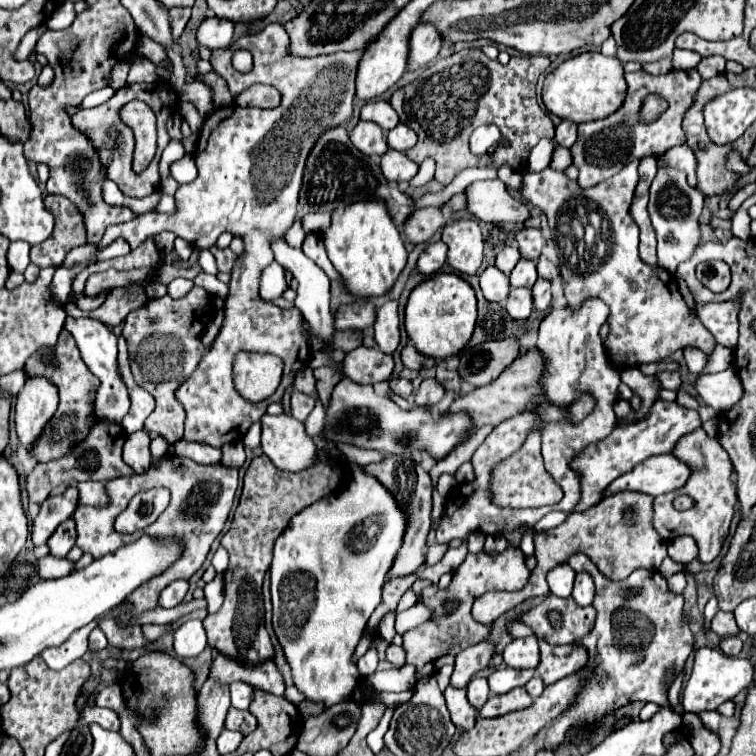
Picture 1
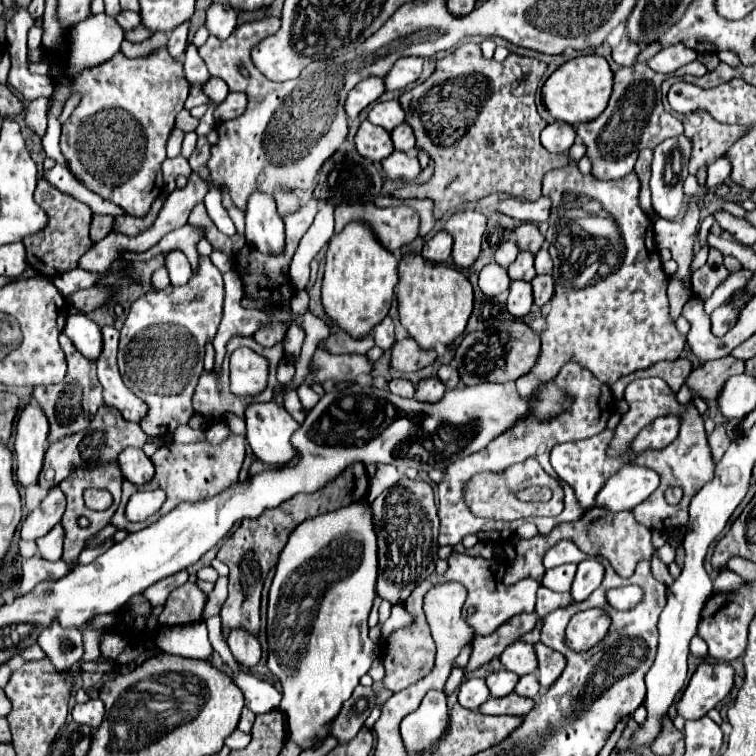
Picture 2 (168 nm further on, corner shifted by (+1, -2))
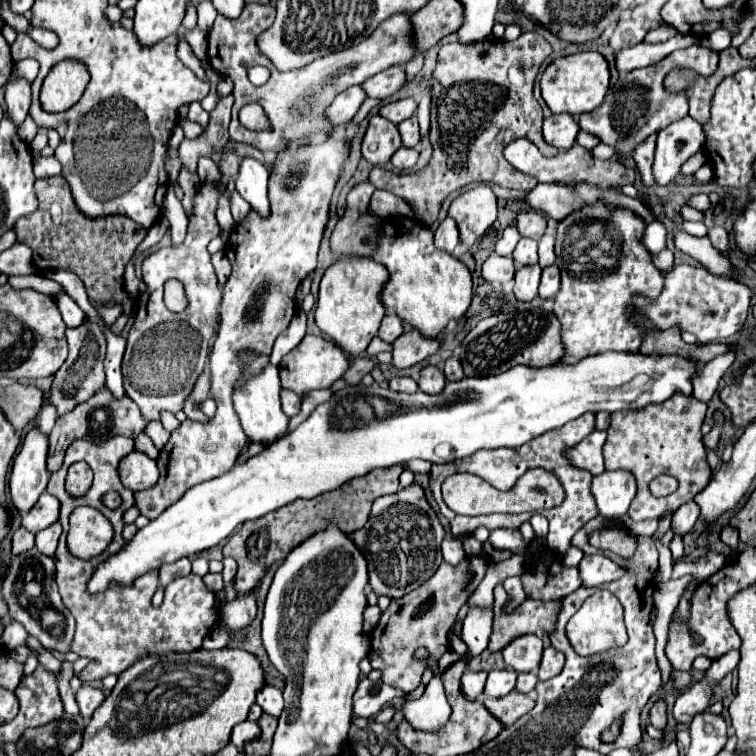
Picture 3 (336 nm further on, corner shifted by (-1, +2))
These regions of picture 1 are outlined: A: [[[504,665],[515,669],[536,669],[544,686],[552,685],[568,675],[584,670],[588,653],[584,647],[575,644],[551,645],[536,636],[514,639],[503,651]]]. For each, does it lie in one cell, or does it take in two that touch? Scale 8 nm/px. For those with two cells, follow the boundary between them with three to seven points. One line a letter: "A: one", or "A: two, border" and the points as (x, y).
A: two, border (538, 638), (539, 660), (536, 668)

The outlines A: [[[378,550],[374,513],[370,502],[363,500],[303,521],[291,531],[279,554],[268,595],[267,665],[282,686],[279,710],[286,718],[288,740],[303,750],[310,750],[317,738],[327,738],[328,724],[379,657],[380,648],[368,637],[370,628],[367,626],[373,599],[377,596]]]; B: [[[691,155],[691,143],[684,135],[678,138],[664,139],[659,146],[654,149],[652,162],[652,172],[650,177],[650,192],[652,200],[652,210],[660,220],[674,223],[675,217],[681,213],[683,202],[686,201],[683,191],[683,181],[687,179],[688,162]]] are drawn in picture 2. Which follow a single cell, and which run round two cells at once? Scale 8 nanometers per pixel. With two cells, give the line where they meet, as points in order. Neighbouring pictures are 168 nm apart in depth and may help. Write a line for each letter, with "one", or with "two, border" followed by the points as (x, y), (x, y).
A: one
B: one

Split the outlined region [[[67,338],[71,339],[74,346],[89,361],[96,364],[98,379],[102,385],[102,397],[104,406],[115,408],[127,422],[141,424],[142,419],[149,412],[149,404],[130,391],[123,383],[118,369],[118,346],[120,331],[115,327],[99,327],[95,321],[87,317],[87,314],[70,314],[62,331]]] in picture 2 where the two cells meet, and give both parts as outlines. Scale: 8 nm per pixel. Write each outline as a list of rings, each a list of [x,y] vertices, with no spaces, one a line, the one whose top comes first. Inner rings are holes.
[[[70,314],[62,331],[89,361],[97,364],[103,352],[103,332],[87,314]]]
[[[105,326],[102,332],[104,346],[96,371],[102,385],[104,406],[115,408],[127,422],[141,424],[149,412],[149,404],[130,391],[122,381],[118,369],[120,331],[113,326]]]

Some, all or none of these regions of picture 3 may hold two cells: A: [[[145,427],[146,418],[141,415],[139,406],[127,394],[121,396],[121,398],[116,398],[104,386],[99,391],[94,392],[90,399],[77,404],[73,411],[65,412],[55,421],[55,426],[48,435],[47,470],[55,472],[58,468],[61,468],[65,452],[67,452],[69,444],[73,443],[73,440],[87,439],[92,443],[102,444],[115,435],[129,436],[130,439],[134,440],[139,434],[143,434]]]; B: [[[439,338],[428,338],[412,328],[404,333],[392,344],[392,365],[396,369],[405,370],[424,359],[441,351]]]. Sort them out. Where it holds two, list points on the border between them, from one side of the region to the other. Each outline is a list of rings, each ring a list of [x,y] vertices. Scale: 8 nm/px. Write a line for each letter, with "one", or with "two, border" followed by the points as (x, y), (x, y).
A: one
B: one

